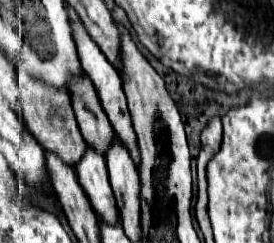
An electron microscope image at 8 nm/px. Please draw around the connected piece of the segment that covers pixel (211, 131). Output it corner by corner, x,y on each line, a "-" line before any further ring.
214,116
202,132
202,148
198,156
198,202
196,208
206,208
206,166
210,158
220,150
222,144
222,122

